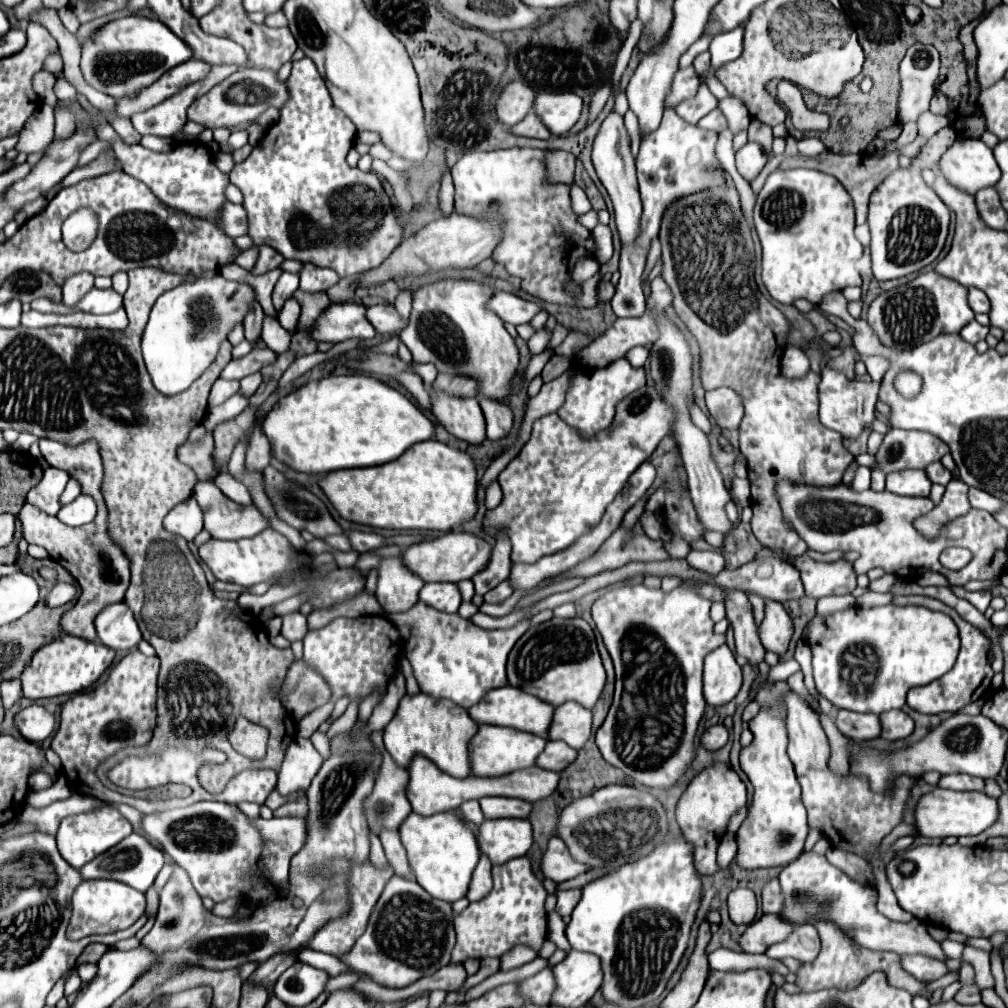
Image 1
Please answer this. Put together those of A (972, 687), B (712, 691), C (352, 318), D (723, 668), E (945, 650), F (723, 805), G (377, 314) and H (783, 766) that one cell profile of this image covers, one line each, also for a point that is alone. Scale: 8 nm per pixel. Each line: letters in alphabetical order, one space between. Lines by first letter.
A
B D
C
E
F
G
H

